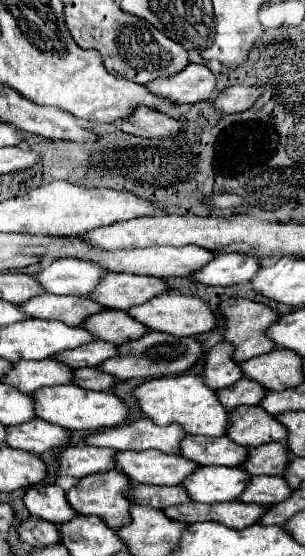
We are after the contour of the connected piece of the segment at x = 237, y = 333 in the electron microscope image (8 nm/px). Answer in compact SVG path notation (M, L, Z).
M236 297L222 299L218 309L226 319L224 339L234 345L234 361L248 361L276 349L272 341L264 335L266 327L278 319L278 315L270 307Z

